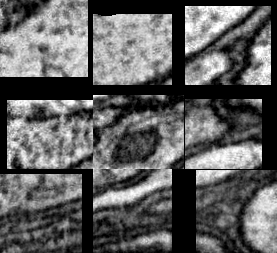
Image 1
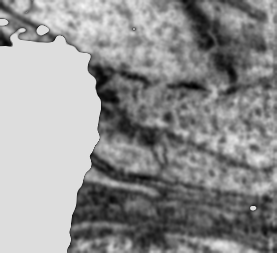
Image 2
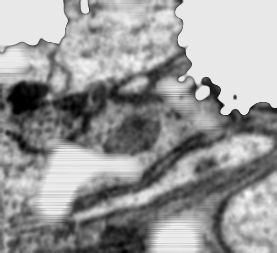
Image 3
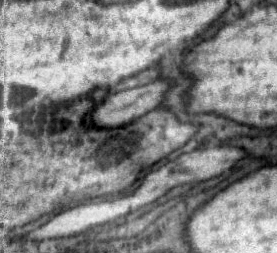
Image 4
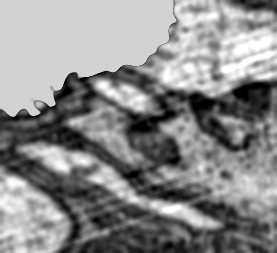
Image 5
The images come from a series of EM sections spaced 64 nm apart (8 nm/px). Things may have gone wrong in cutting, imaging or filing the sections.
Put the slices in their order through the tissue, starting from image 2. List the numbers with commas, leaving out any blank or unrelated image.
2, 1, 3, 5, 4

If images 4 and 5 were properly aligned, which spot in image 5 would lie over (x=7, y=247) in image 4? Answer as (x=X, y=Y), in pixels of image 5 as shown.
(x=269, y=247)

